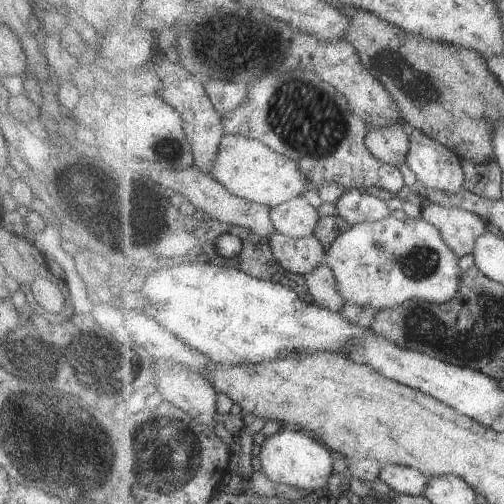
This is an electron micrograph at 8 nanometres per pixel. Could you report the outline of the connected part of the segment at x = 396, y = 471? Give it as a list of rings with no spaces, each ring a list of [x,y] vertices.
[[[381,463],[380,480],[395,493],[419,497],[424,495],[430,476],[418,469],[396,463]]]

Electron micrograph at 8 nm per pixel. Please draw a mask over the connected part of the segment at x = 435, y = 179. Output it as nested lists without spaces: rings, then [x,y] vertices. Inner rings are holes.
[[[410,129],[409,136],[410,152],[406,162],[418,180],[445,193],[461,191],[466,183],[466,173],[458,154],[420,129]]]

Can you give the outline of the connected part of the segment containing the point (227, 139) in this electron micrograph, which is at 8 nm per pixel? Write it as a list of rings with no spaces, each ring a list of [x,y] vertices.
[[[225,134],[209,173],[214,180],[223,184],[230,194],[264,205],[270,210],[301,196],[308,190],[309,178],[305,177],[293,160],[278,154],[257,140],[243,136]]]

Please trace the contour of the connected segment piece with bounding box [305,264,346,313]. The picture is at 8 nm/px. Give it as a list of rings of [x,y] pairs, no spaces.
[[[325,264],[305,276],[306,287],[313,296],[314,305],[339,313],[346,301],[339,293],[333,270]]]

